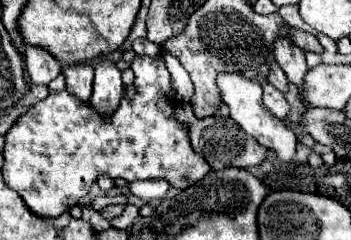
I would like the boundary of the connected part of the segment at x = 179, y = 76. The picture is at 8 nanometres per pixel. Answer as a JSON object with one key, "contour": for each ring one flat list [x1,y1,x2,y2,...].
{"contour":[[160,46,160,51,161,57,171,74,171,83,175,90,175,99,179,102,189,103,194,93,194,87,188,72,179,60,173,57,163,46]]}

